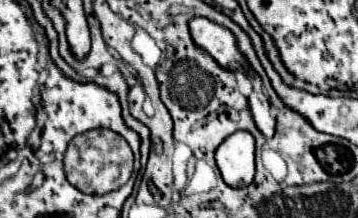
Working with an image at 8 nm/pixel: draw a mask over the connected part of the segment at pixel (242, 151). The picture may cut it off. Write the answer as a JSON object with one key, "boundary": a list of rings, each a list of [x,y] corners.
{"boundary":[[[235,131],[215,153],[217,167],[231,187],[245,187],[255,177],[255,139],[249,131]]]}

